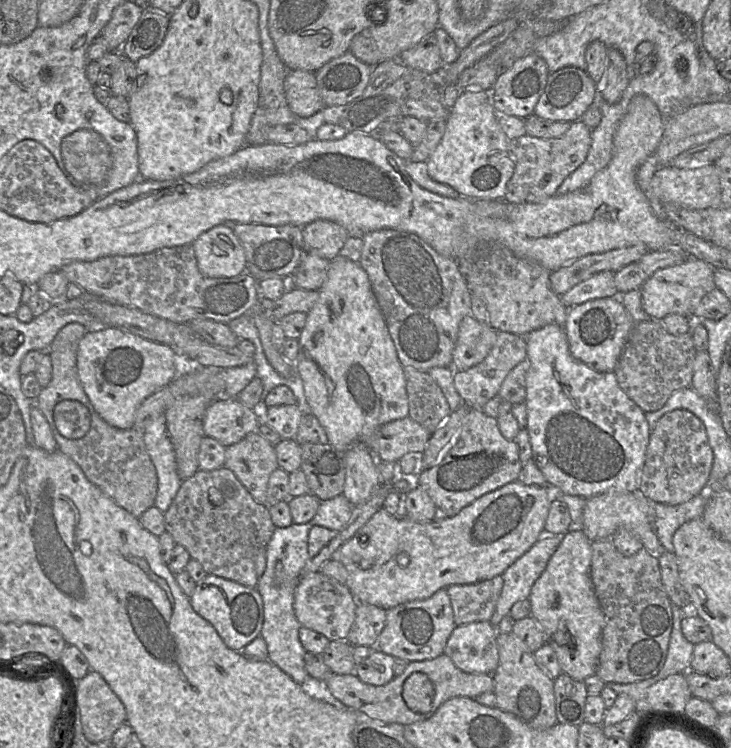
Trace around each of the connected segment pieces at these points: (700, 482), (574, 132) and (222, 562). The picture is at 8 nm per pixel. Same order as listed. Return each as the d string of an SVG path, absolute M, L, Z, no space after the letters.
M677 409L663 415L650 432L638 489L652 502L678 505L705 488L713 464L706 428L692 412Z
M583 121L571 123L570 128L558 138L542 139L523 135L510 141L510 153L515 169L507 183L503 198L508 203L539 203L556 194L565 178L586 159L591 145L592 129Z
M223 466L219 469L212 471L198 470L193 476L182 481L182 484L175 498L173 499L170 507L164 513L164 524L165 524L165 531L171 535L175 544L184 547L189 553L190 558L196 560L201 564L206 574L219 576L225 579L238 582L242 585L251 588L256 588L259 577L257 576L255 571L255 558L261 550L266 550L266 547L276 527L274 526L271 519L271 515L269 512L269 505L260 504L257 501L255 501L255 499L251 496L248 490L243 486L243 484L238 480L238 478L230 469L225 468Z

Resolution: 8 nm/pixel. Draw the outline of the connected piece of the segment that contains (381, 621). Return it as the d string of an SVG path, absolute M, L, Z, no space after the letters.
M358 602L355 618L346 642L352 646L376 647L378 636L385 626L385 621L385 609Z

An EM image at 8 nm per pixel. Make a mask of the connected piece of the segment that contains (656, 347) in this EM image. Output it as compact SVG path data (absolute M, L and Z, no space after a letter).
M653 318L634 323L614 373L620 388L645 413L661 409L676 391L692 385L696 355L690 334L674 336Z

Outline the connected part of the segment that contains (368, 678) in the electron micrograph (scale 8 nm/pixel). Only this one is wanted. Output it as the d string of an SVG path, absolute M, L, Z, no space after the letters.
M374 648L371 654L355 667L354 673L364 683L381 686L394 678L395 658Z

